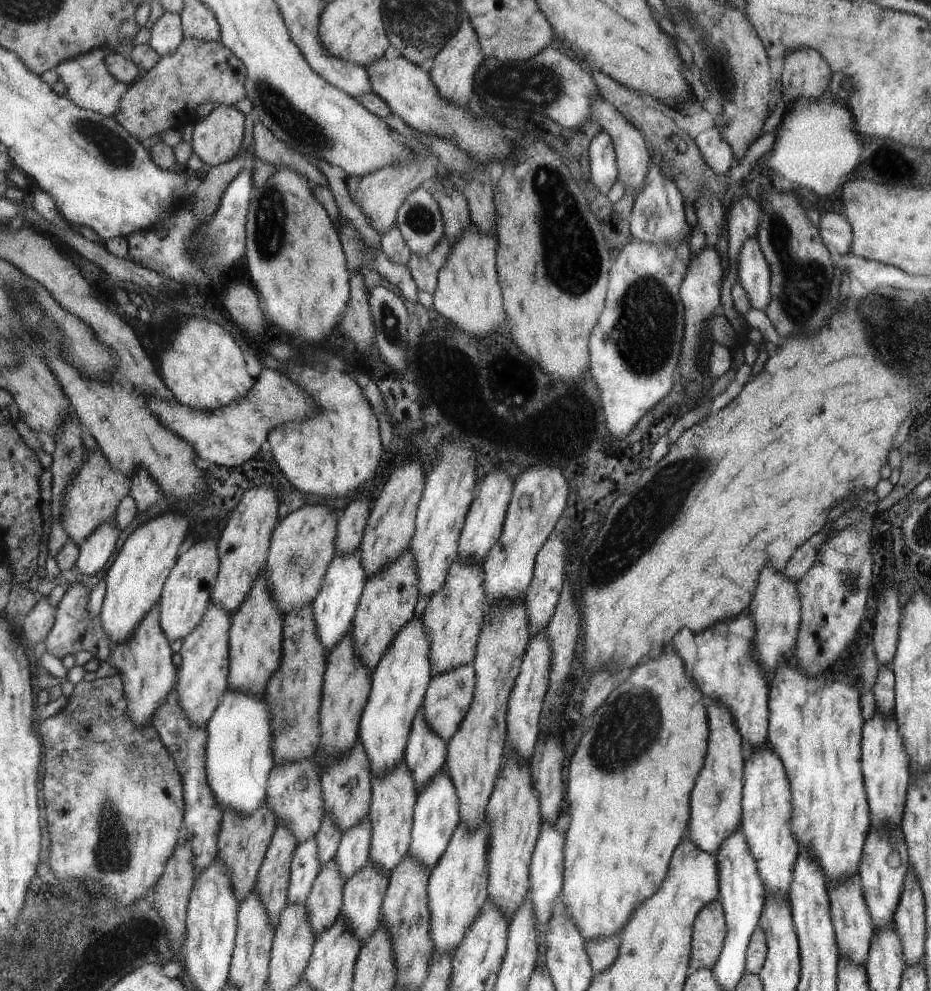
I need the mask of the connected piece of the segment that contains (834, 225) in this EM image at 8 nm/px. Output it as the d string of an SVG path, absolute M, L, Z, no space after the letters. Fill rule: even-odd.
M822 214L818 230L821 242L833 258L844 256L852 246L852 228L838 214Z

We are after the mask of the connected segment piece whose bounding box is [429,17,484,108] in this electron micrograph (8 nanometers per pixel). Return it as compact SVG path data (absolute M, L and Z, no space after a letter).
M467 17L464 18L464 22L456 32L456 36L450 39L446 46L439 50L438 54L433 58L433 66L430 68L429 73L434 84L437 85L438 92L441 92L444 100L450 100L452 104L457 104L460 108L468 106L470 98L474 96L472 94L474 78L476 78L478 67L481 66L482 60L484 60L483 50L480 50L480 43L477 31L473 24L470 24L470 19Z

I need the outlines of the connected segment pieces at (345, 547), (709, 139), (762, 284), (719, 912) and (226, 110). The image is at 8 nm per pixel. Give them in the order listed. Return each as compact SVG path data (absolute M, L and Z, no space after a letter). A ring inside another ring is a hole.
M358 500L346 508L341 522L338 523L338 554L359 550L370 511L371 508L368 508L364 500Z
M712 126L710 130L700 132L696 138L693 138L702 153L704 162L712 168L714 174L724 176L733 166L736 165L734 152L730 144L722 138L720 130Z
M757 236L744 242L738 256L737 274L751 308L765 311L772 299L773 275Z
M718 898L701 908L693 921L688 974L700 968L713 968L720 958L727 934L725 909Z
M232 105L220 106L195 126L193 145L205 166L229 163L241 154L246 114Z

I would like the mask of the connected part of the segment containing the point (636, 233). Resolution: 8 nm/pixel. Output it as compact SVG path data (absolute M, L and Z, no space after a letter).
M650 160L650 170L646 176L646 184L635 195L635 203L628 220L630 232L633 239L650 242L652 244L678 244L686 238L691 238L692 228L688 228L688 222L684 218L684 208L682 208L682 192L660 164Z

